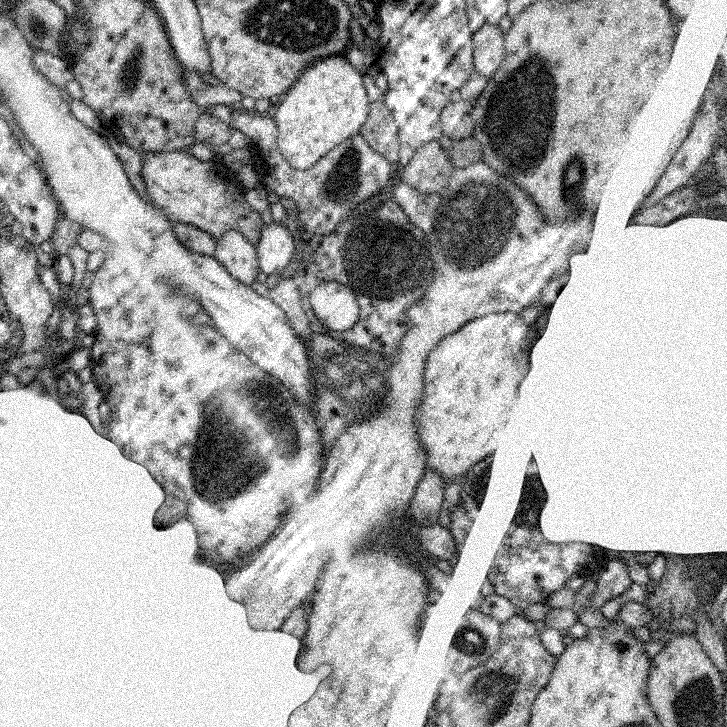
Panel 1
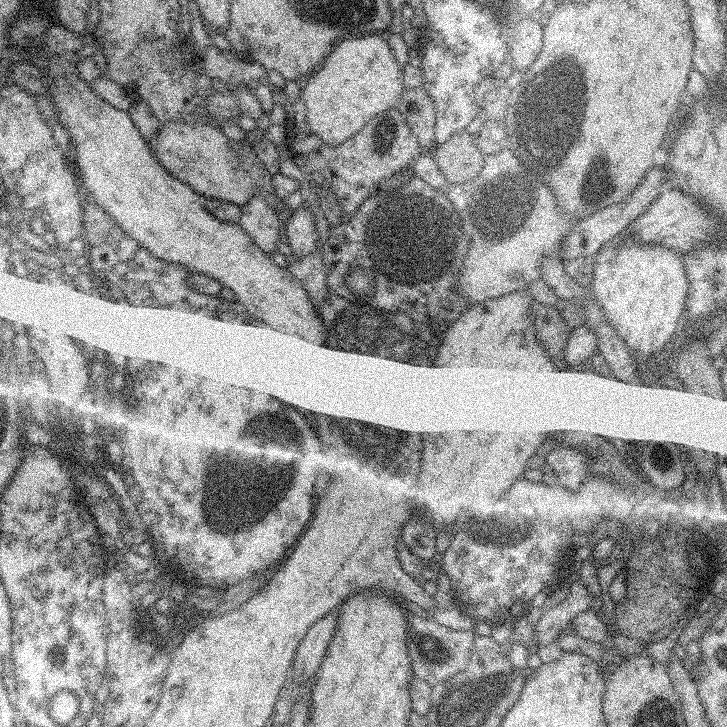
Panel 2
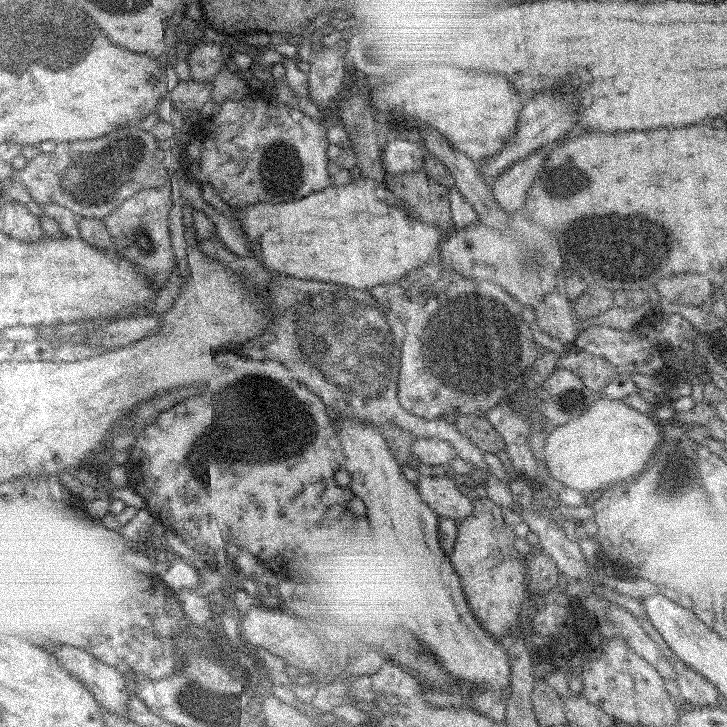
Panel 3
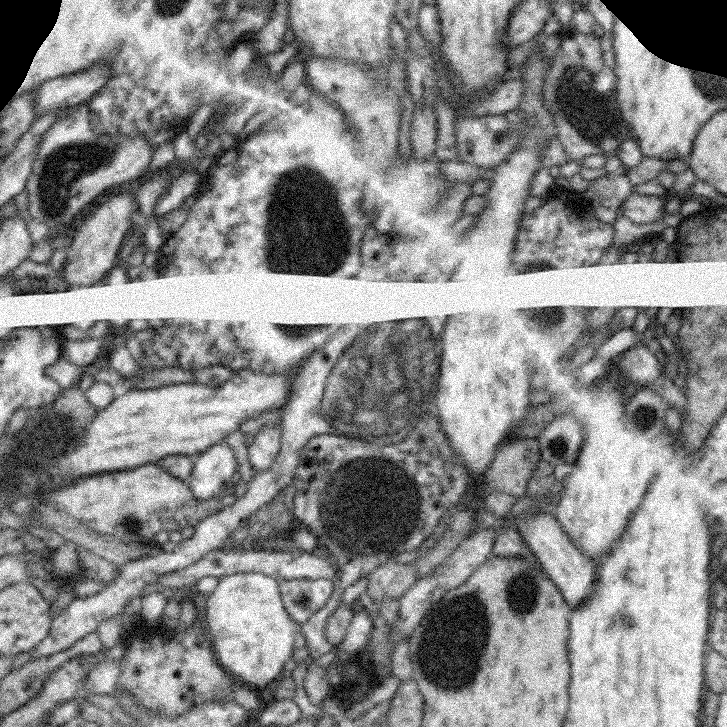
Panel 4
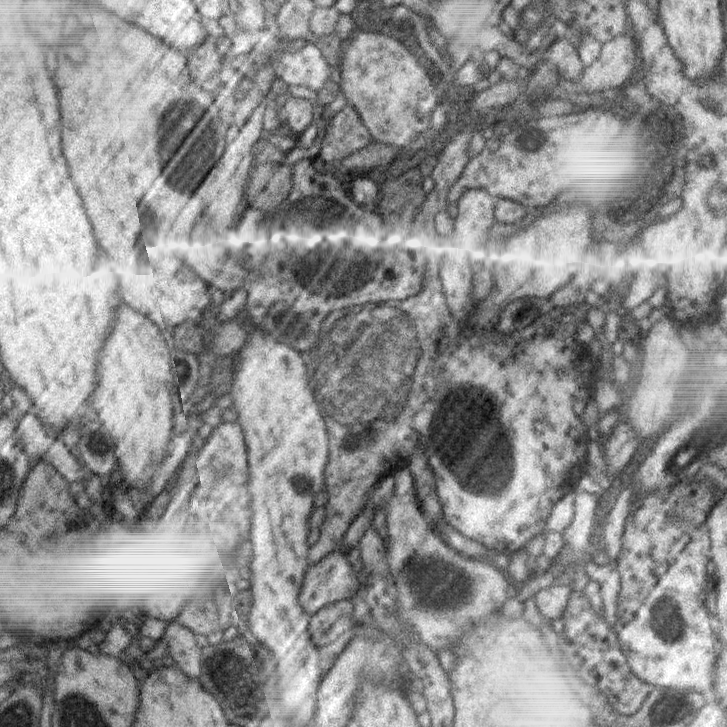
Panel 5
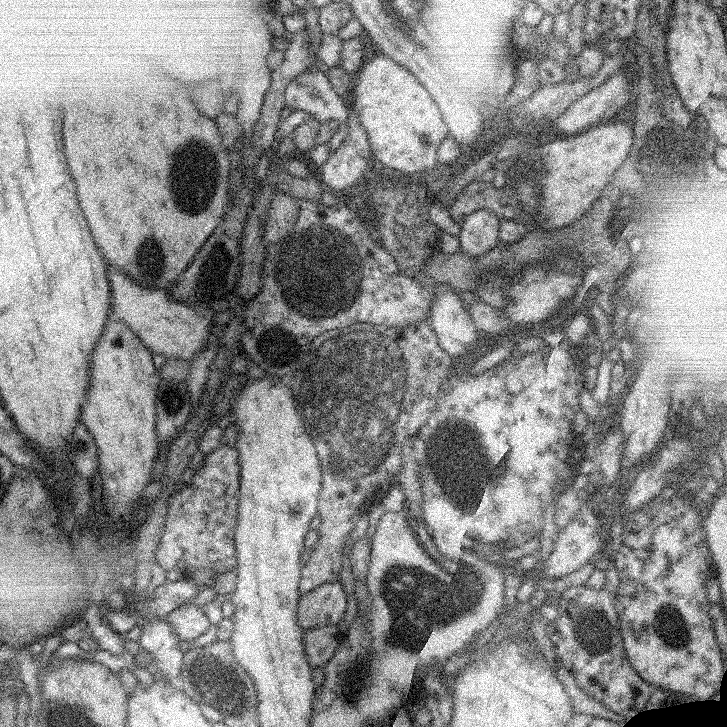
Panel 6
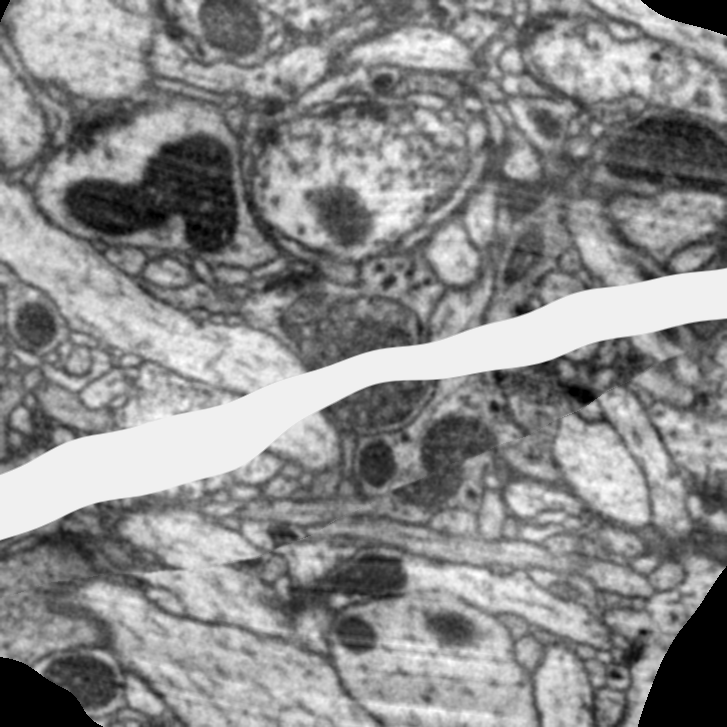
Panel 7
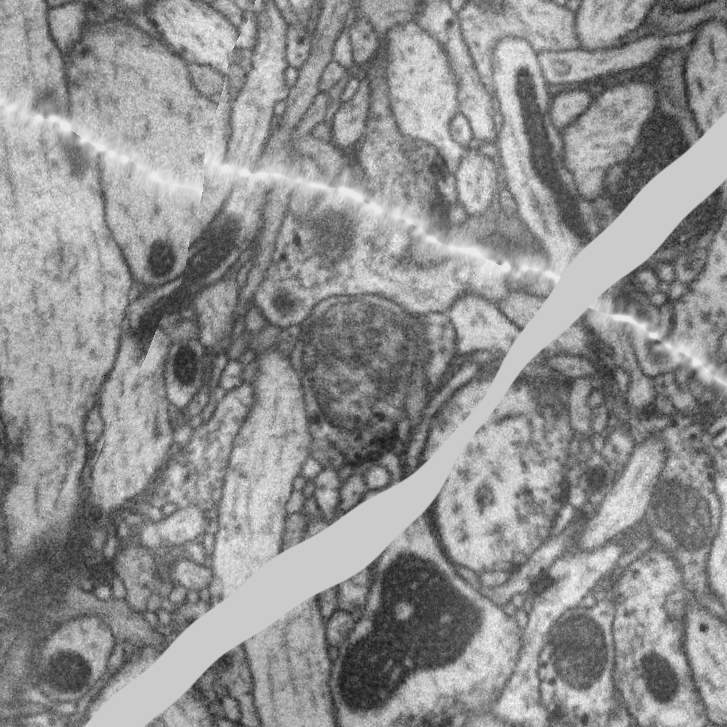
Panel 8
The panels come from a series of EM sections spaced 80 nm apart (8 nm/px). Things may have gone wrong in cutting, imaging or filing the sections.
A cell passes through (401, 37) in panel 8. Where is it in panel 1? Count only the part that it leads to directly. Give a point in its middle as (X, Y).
(328, 102)

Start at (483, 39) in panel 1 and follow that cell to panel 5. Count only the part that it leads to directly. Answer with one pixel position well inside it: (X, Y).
(204, 63)

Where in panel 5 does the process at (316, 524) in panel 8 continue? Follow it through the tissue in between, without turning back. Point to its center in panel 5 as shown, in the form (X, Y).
(332, 580)

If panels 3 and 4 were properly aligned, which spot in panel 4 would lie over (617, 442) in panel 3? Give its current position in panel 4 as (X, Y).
(259, 639)

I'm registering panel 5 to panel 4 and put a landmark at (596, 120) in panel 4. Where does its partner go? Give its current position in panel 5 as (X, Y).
(231, 676)

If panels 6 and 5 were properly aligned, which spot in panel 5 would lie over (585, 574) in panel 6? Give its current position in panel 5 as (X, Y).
(585, 575)

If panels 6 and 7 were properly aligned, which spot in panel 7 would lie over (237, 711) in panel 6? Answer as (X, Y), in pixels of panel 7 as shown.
(21, 295)

